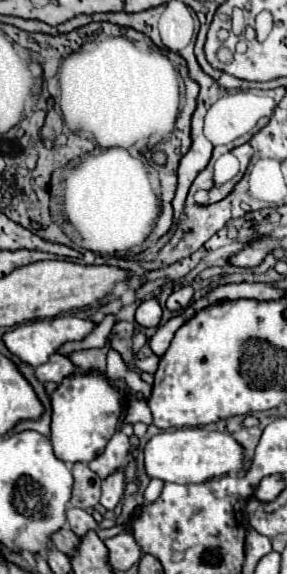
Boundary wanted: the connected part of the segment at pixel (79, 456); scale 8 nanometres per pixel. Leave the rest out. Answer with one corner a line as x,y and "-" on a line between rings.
76,372
66,376
58,388
50,394
52,422
50,440
54,454
64,462
90,462
106,448
106,442
118,428
120,414
124,410
124,394
112,386
104,372

